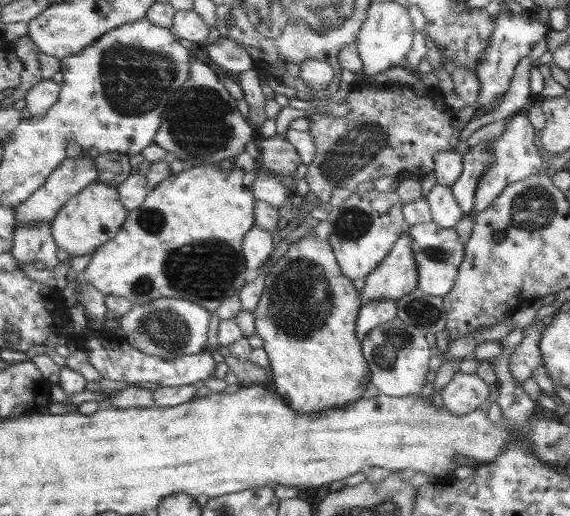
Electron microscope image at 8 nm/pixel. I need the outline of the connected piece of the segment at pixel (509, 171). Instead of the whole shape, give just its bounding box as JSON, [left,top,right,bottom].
[475,112,542,214]

